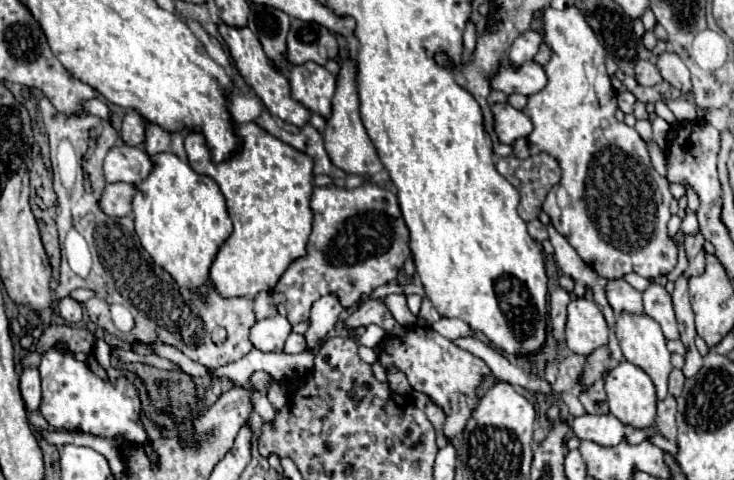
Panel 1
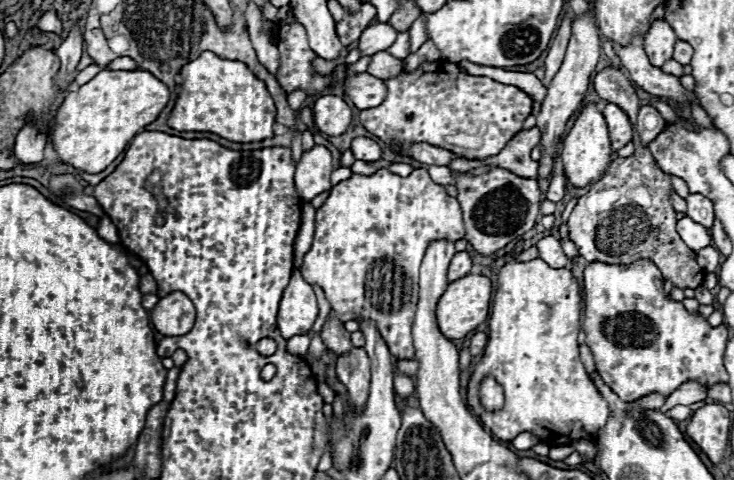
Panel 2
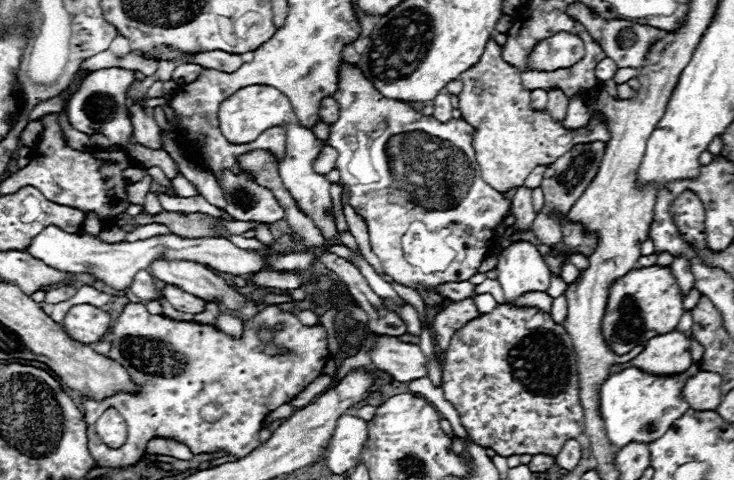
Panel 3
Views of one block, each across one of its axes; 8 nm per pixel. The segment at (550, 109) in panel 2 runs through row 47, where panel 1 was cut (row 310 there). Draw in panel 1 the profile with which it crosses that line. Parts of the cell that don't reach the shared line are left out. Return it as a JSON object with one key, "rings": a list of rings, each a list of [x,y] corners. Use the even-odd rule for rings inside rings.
{"rings":[[[576,298],[568,304],[566,344],[572,352],[588,356],[600,346],[606,346],[608,336],[610,328],[596,302],[586,298]]]}

